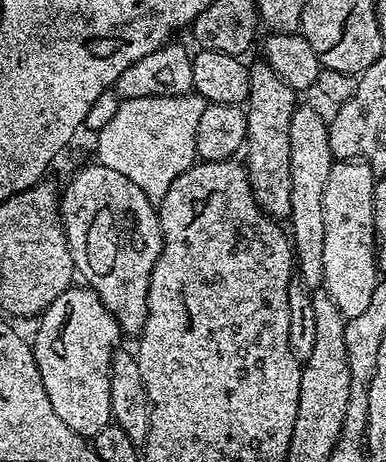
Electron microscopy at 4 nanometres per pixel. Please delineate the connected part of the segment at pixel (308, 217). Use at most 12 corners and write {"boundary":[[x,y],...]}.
{"boundary":[[325,119],[290,120],[288,228],[299,277],[323,283]]}

